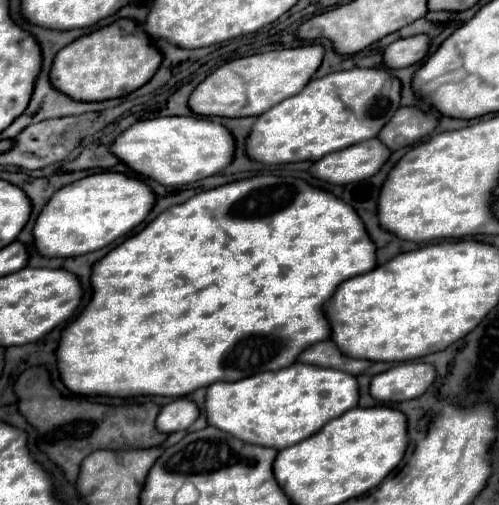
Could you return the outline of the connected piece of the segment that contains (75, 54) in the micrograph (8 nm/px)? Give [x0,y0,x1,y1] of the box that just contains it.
[50,19,162,101]

